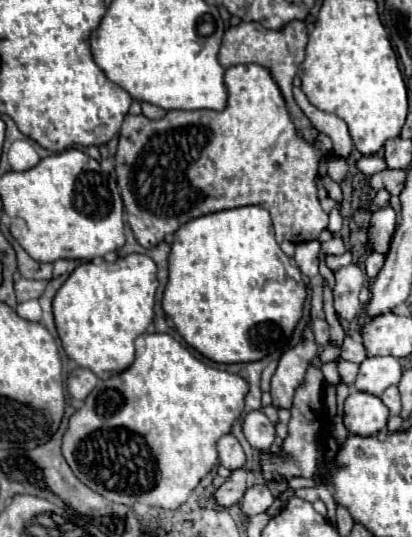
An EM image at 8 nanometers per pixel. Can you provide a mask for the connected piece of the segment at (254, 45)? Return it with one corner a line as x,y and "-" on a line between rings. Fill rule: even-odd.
293,20
289,26
285,26
283,30
267,30
263,28
261,24
257,22
241,22
239,26
233,26
225,32
223,36
223,44
221,44
221,50
219,50
219,64
223,68
229,68
229,66
237,66
237,64
259,64
263,68
267,68
273,76
273,80
277,82
283,98
285,98
285,104
287,104
287,110
289,110
289,116
293,118
295,122
295,128
297,128
297,134
313,144
319,136
319,130
311,124
311,120
301,112
301,108
295,104
293,100
293,94
291,94
291,88
293,88
293,76
297,74
297,68
299,64
303,62
305,58
305,46
307,46
307,28
301,20

